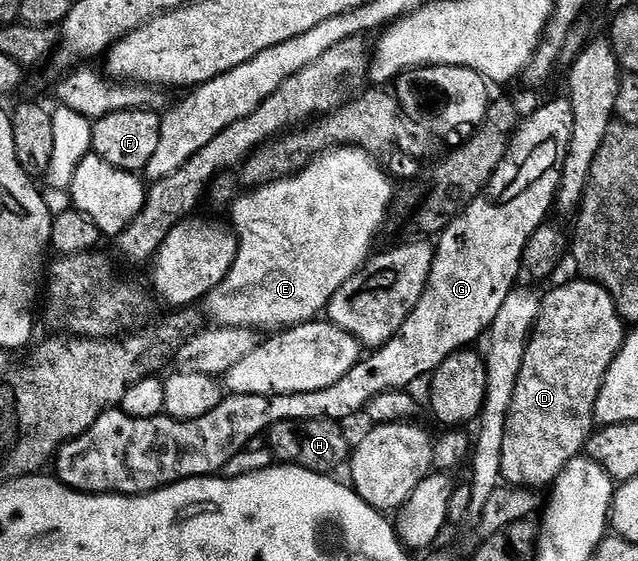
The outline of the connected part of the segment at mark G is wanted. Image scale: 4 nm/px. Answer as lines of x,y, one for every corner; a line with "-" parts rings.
567,98
552,100
549,104
542,105
529,120
527,117
521,123
520,127
516,130
515,136
512,138
511,146
506,150
506,158
502,158
498,170
494,170
494,174
490,178
490,182
485,186
484,192
478,194
478,198
474,198
474,202
470,202
470,206
466,206
466,210
459,218
454,222
450,222
450,226
439,233
437,240
440,241
435,241
434,244
432,273
428,279
428,285
424,287
424,293
418,302
418,306
414,306
414,310
406,318
406,322
400,327
396,336
387,340
386,343
381,344
379,348
369,351
346,375
338,378
338,382
334,382
334,386
326,386
326,390
310,390
306,394
282,394
281,396
259,396
258,394
233,396
228,394
225,395
224,401
221,404
214,406
214,410
210,410
210,414
206,414
202,418
194,418
193,420
176,420
167,414
161,414
154,418
134,418
130,414
126,414
123,408
113,406
96,419
94,426
90,426
90,430
86,430
77,440
66,442
60,447
60,451
54,457
54,468
56,464
56,472
54,472
55,479
59,480
61,484
65,484
68,488
73,488
76,492
87,492
98,496
144,496
148,492
157,492
160,488
176,484
179,480
193,480
199,476
214,476
220,474
223,467
226,466
226,462
230,462
235,455
247,449
248,443
252,438
255,436
264,436
268,429
274,427
278,422
286,422
287,420
334,420
337,422
345,422
344,420
358,415
359,412
361,415
367,409
370,401
378,398
378,394
386,394
393,390
411,389
413,387
411,384
415,380
422,379
424,375
425,379
429,374
435,372
438,366
442,366
442,362
446,362
446,358
450,354
460,351
461,348
475,345
475,340
480,335
483,337
491,329
494,318
498,318
498,310
502,310
502,302
506,302
506,298
512,292
513,288
517,287
520,279
520,263
522,262
522,254
526,250
526,242
530,242
534,230
538,230
541,224
549,219
548,211
554,208
556,204
556,193
560,190
560,175
564,169
564,159
570,146
573,126
574,110
572,109
571,100

